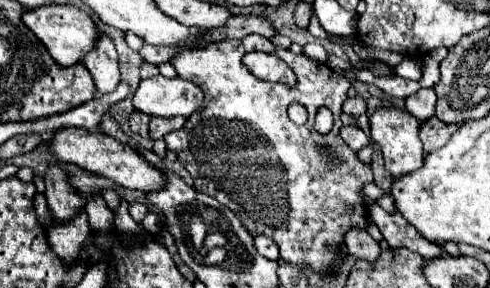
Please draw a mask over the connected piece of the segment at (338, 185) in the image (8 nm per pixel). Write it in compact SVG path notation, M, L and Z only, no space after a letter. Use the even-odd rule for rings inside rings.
M248 35L244 39L230 39L224 43L214 43L202 49L186 49L172 65L182 79L190 79L204 91L204 105L200 111L188 117L182 129L172 131L164 137L168 149L178 155L178 161L190 171L194 177L194 187L210 197L218 199L226 205L246 227L248 231L266 233L280 245L280 257L292 265L308 265L316 271L334 269L342 263L340 247L344 239L344 231L348 227L364 227L366 229L366 209L358 195L358 191L372 181L370 165L360 163L356 153L344 145L340 139L342 129L342 103L348 97L348 89L352 87L350 79L336 75L328 65L308 59L306 55L294 55L288 49L276 47L270 39L262 35ZM248 51L266 51L282 57L298 77L296 87L284 87L280 83L264 83L256 79L244 65L242 55ZM292 103L300 103L308 111L308 121L304 125L296 125L288 119L288 107ZM318 107L328 107L334 113L334 127L328 135L320 135L314 131L314 115ZM320 147L330 147L330 155L340 159L340 165L328 163L328 151L320 151Z

